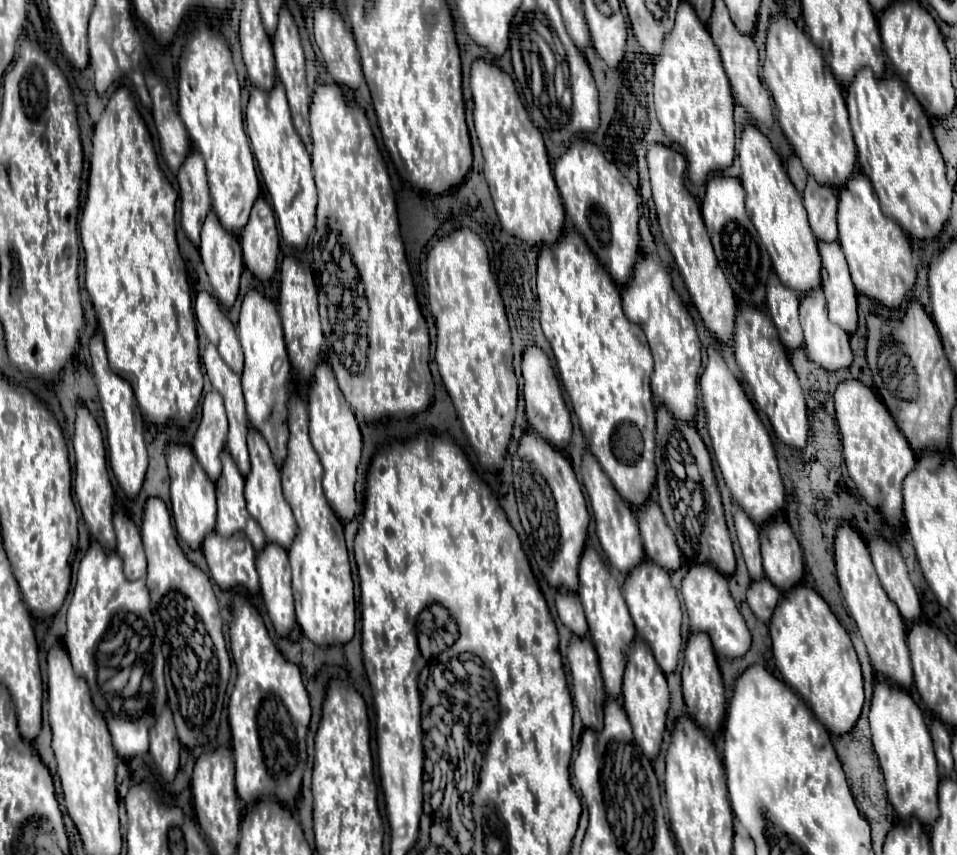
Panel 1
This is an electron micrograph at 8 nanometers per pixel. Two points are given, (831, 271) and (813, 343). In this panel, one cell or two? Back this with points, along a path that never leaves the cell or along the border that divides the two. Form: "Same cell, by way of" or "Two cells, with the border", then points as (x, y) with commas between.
Two cells, with the border (821, 286), (826, 300), (826, 309), (828, 310), (828, 317), (835, 324), (838, 324), (849, 336)

